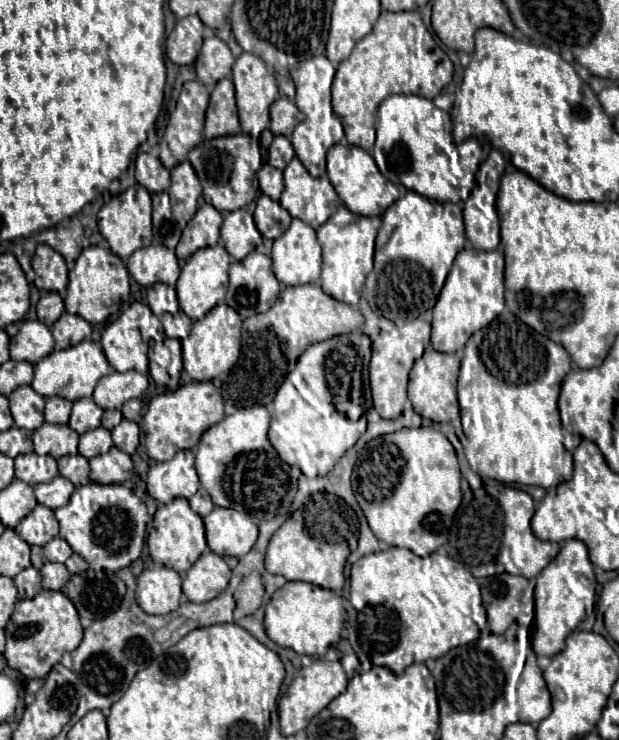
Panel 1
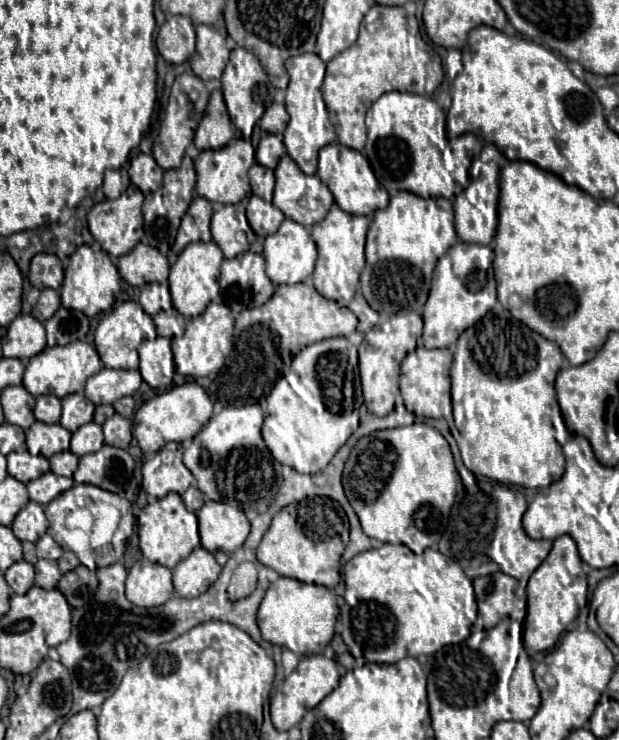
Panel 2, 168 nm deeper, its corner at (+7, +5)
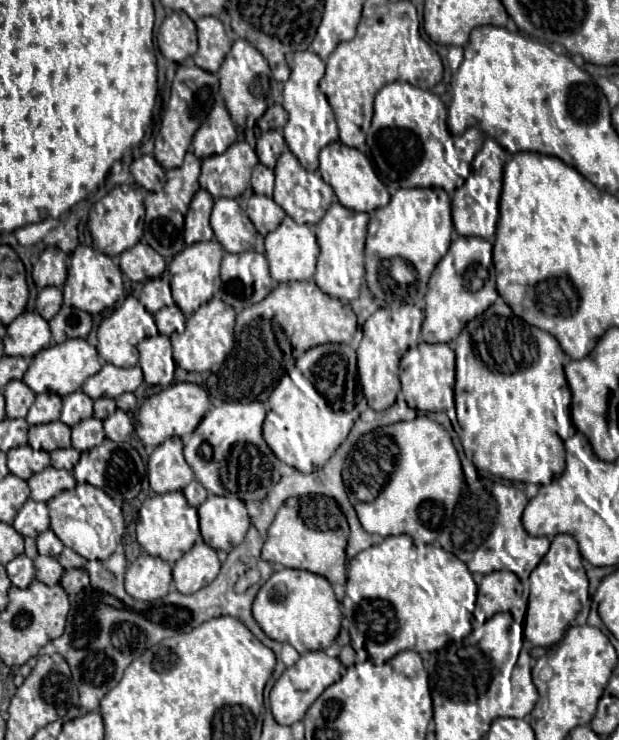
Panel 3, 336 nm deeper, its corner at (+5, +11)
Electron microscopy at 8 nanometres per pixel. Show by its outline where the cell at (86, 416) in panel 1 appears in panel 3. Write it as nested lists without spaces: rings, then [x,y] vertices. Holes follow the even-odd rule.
[[[77,390],[63,398],[61,422],[65,422],[67,426],[75,426],[77,422],[91,418],[91,416],[93,416],[93,400],[85,392]]]

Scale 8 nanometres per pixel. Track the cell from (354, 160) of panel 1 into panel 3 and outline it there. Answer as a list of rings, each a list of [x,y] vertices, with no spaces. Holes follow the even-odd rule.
[[[333,142],[333,144],[325,146],[319,154],[319,172],[321,172],[321,178],[333,188],[339,204],[343,204],[349,210],[373,212],[373,210],[389,204],[389,192],[387,192],[385,184],[377,178],[369,160],[365,158],[365,154],[359,152],[357,148],[345,146],[341,142]]]

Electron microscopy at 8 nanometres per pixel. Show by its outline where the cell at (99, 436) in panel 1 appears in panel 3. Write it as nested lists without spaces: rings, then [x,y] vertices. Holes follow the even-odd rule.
[[[97,418],[81,420],[81,422],[75,424],[71,430],[73,430],[73,434],[71,434],[73,448],[79,450],[79,452],[85,452],[85,450],[89,450],[89,448],[95,448],[95,446],[99,446],[99,444],[105,440],[103,422],[97,420]]]

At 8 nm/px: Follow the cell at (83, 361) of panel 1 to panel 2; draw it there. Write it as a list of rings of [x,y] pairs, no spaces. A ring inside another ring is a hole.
[[[77,340],[77,342],[71,342],[67,346],[45,348],[41,354],[33,356],[27,364],[27,370],[25,370],[25,376],[23,376],[23,386],[33,396],[55,394],[57,398],[65,398],[67,394],[83,392],[87,378],[91,378],[99,370],[103,370],[103,362],[101,362],[97,350],[91,344]]]

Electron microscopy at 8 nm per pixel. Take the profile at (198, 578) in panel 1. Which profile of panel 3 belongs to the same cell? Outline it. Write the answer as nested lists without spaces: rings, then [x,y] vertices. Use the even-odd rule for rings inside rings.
[[[199,540],[187,554],[183,554],[173,566],[175,588],[183,594],[193,594],[203,586],[211,584],[219,574],[217,552]]]

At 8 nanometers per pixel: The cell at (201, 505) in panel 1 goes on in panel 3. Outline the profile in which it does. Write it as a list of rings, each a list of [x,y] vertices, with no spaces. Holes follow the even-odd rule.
[[[193,480],[185,490],[183,490],[183,494],[187,496],[187,500],[189,500],[189,504],[191,506],[199,506],[199,504],[203,504],[203,500],[207,498],[207,490],[203,488],[203,484],[201,482],[197,482],[197,480]]]

